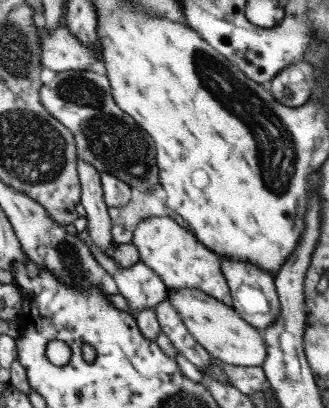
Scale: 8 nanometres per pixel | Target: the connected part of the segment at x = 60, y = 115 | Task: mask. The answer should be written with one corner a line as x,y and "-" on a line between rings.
68,70
57,73
48,83
42,84
43,107
59,119
75,135
78,158
94,166
101,173
109,173
134,189
152,191
160,183
160,168
156,142
138,121
123,111
113,99
111,81
107,75
90,70

